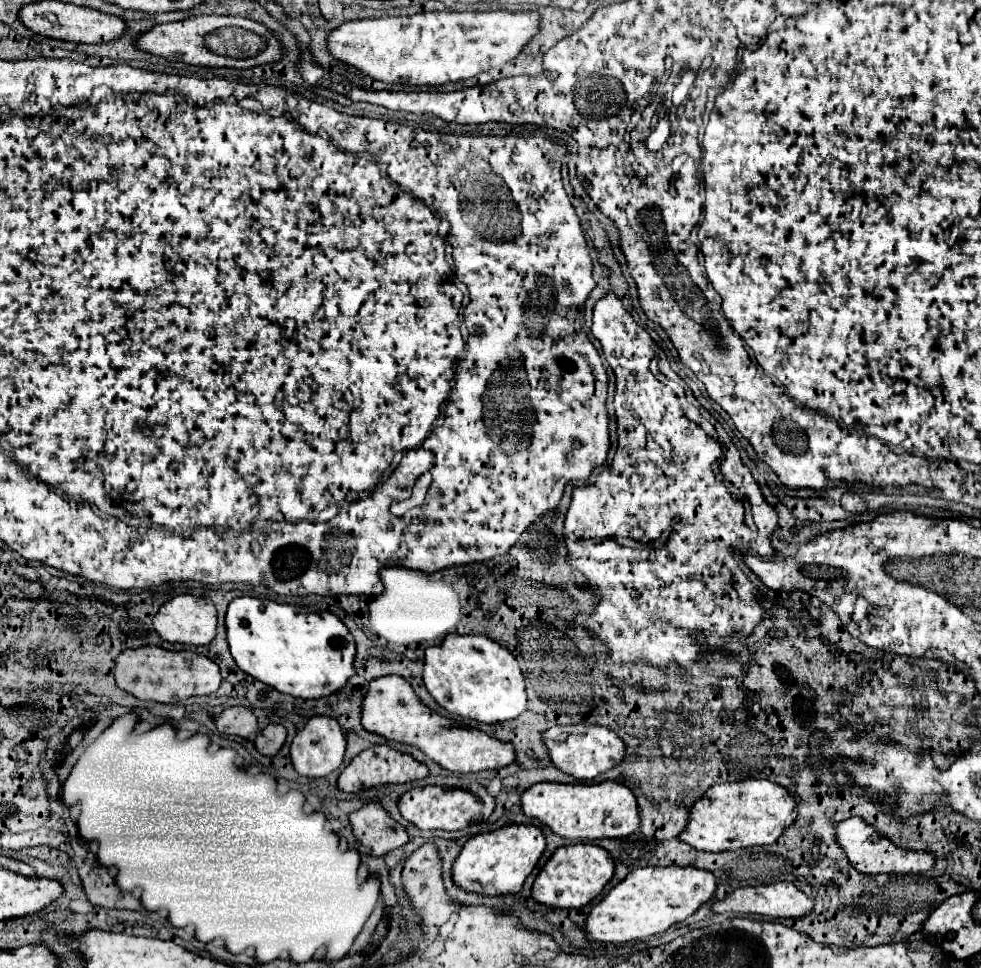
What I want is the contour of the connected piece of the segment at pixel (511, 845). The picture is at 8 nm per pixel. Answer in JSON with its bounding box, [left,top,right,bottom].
[453,824,545,898]

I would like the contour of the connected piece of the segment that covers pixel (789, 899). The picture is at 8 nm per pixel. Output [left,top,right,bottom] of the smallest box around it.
[711,882,813,918]

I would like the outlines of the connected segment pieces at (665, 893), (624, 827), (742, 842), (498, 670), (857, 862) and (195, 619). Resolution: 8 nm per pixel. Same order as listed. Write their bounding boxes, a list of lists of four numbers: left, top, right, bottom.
[[583,866,715,944],[521,782,639,840],[679,780,797,852],[423,634,525,724],[835,816,933,874],[153,594,217,646]]

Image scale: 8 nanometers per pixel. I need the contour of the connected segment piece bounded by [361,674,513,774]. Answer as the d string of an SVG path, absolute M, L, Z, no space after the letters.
M379 676L369 682L369 690L361 702L361 724L367 732L385 740L419 748L427 758L455 774L471 774L481 770L499 770L513 762L513 746L505 744L477 728L451 724L447 718L431 712L413 692L411 684L397 676Z

